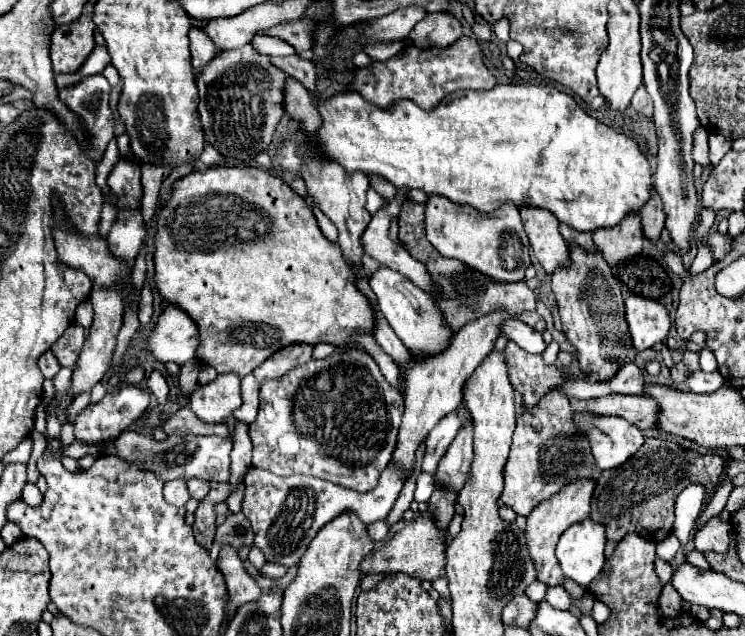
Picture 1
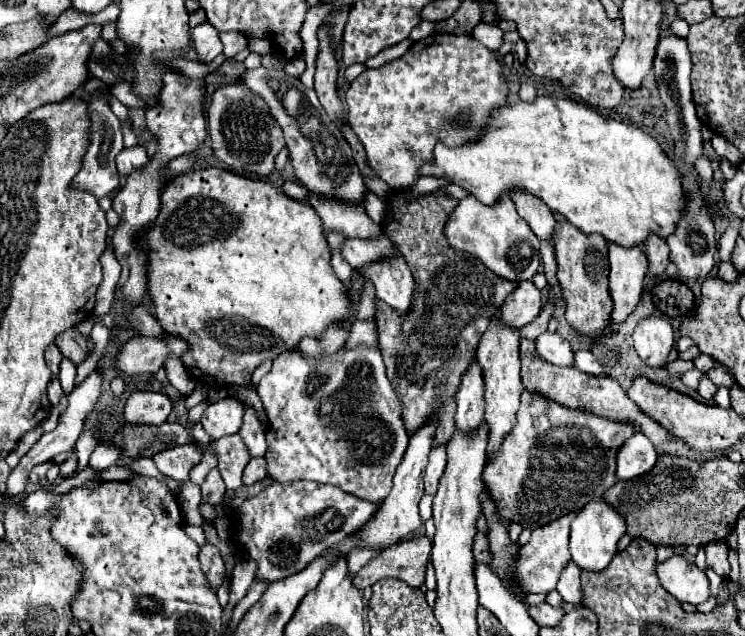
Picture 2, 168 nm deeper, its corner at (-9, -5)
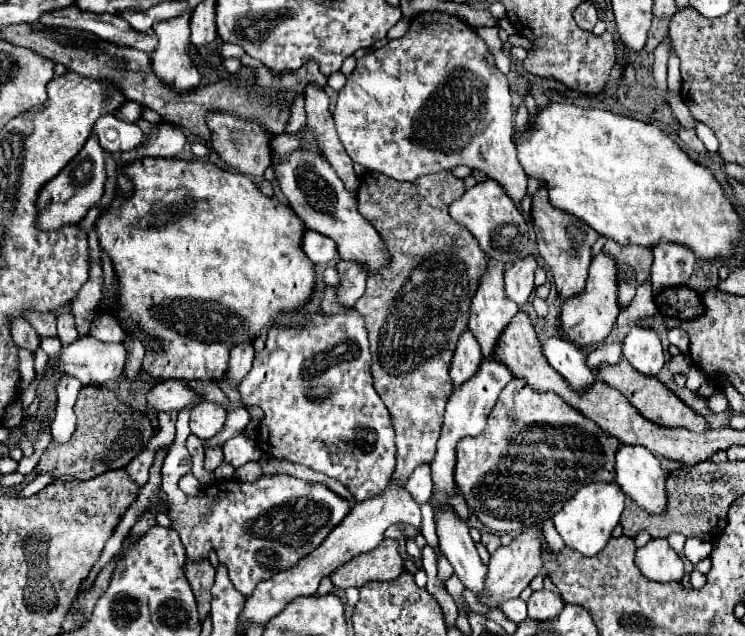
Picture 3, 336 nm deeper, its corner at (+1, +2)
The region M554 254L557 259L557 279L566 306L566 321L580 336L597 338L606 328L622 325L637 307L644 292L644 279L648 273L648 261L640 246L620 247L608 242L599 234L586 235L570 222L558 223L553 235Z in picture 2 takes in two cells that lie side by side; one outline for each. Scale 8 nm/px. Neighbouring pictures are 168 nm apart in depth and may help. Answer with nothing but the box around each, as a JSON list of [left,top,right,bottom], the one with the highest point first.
[[553,222,613,338],[608,242,648,327]]

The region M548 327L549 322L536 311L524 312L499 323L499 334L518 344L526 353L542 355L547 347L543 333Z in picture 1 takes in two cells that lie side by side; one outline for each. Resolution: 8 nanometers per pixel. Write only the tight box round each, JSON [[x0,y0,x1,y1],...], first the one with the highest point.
[[518,311,549,333],[499,317,547,355]]

